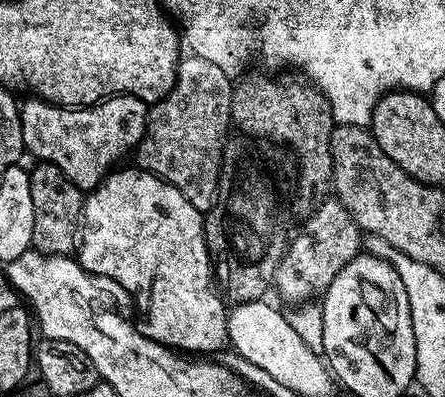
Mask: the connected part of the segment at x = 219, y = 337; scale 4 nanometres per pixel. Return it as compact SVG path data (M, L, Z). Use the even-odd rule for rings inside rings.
M117 169L106 175L95 190L84 196L83 230L79 235L81 268L94 277L102 275L103 278L118 283L133 298L133 303L137 306L138 311L137 319L135 318L136 326L148 339L153 339L156 343L164 343L165 346L172 347L181 353L209 353L205 351L217 351L221 346L224 348L229 342L229 317L227 306L225 307L226 300L223 298L222 292L215 286L215 264L209 257L209 246L205 244L205 220L202 212L197 211L195 205L191 205L191 201L187 201L187 197L183 197L183 193L179 193L179 189L175 189L175 185L171 185L166 179L161 179L159 176L151 174L150 171L140 169L121 170Z

